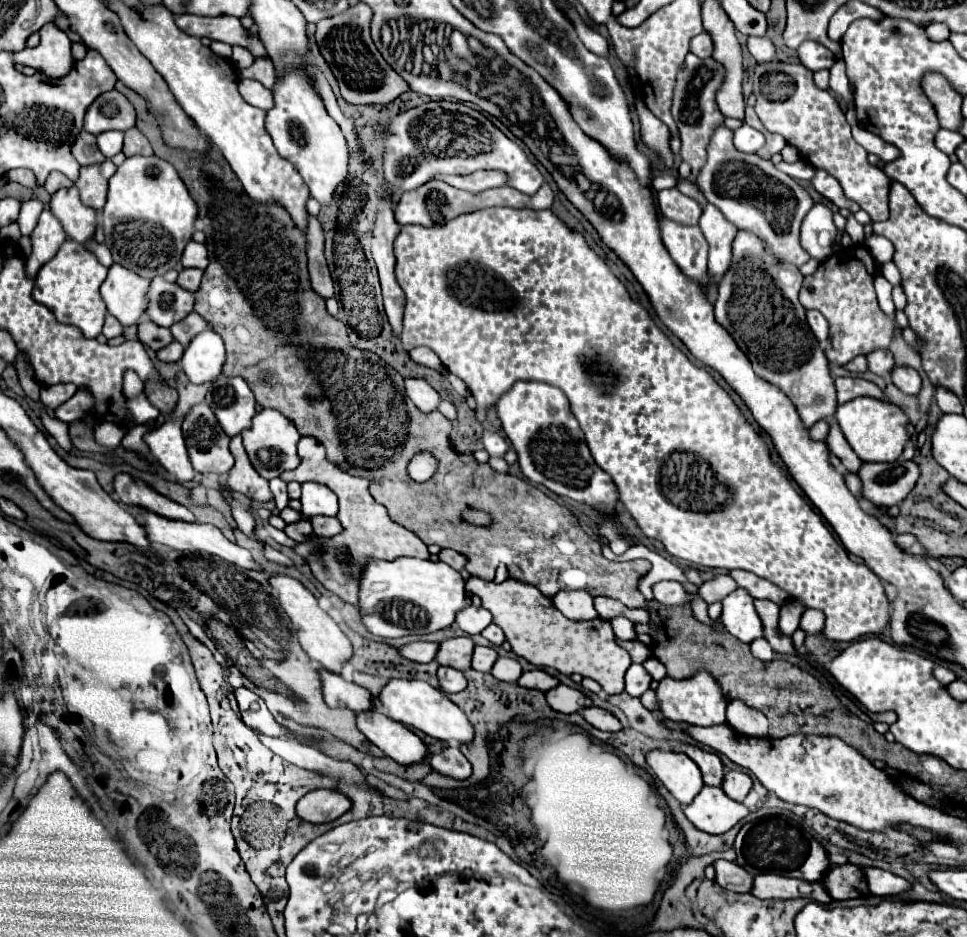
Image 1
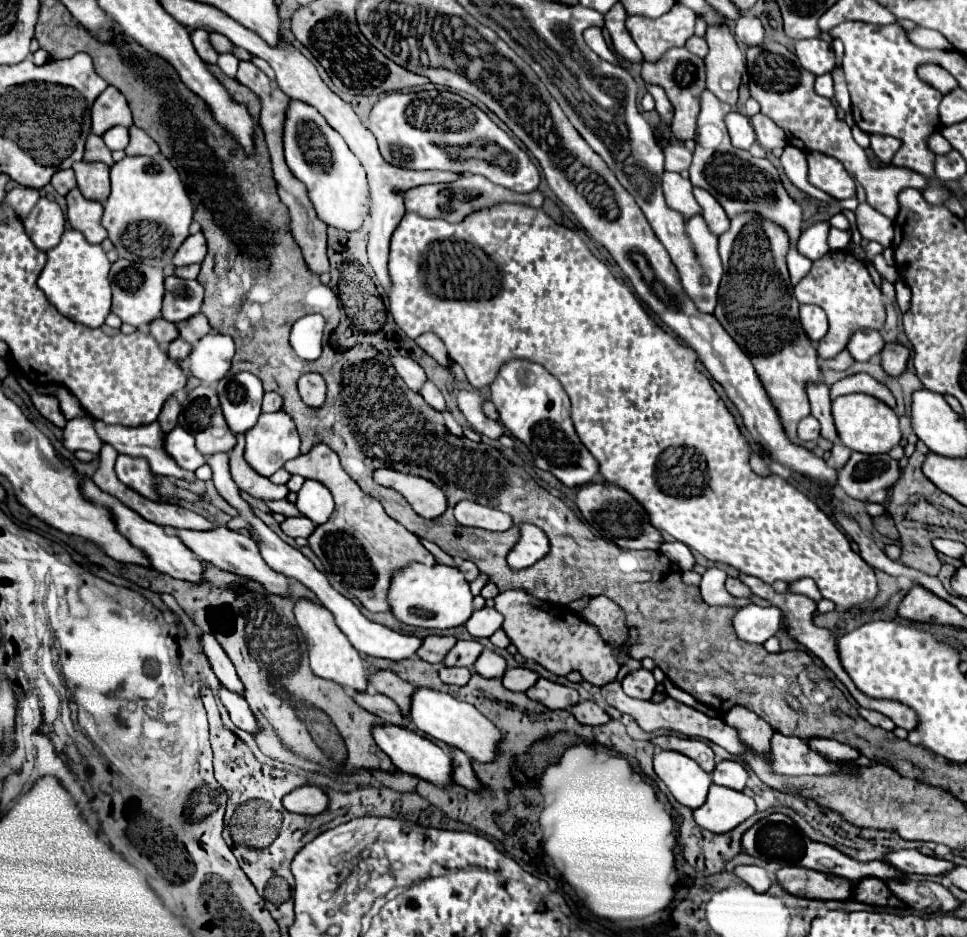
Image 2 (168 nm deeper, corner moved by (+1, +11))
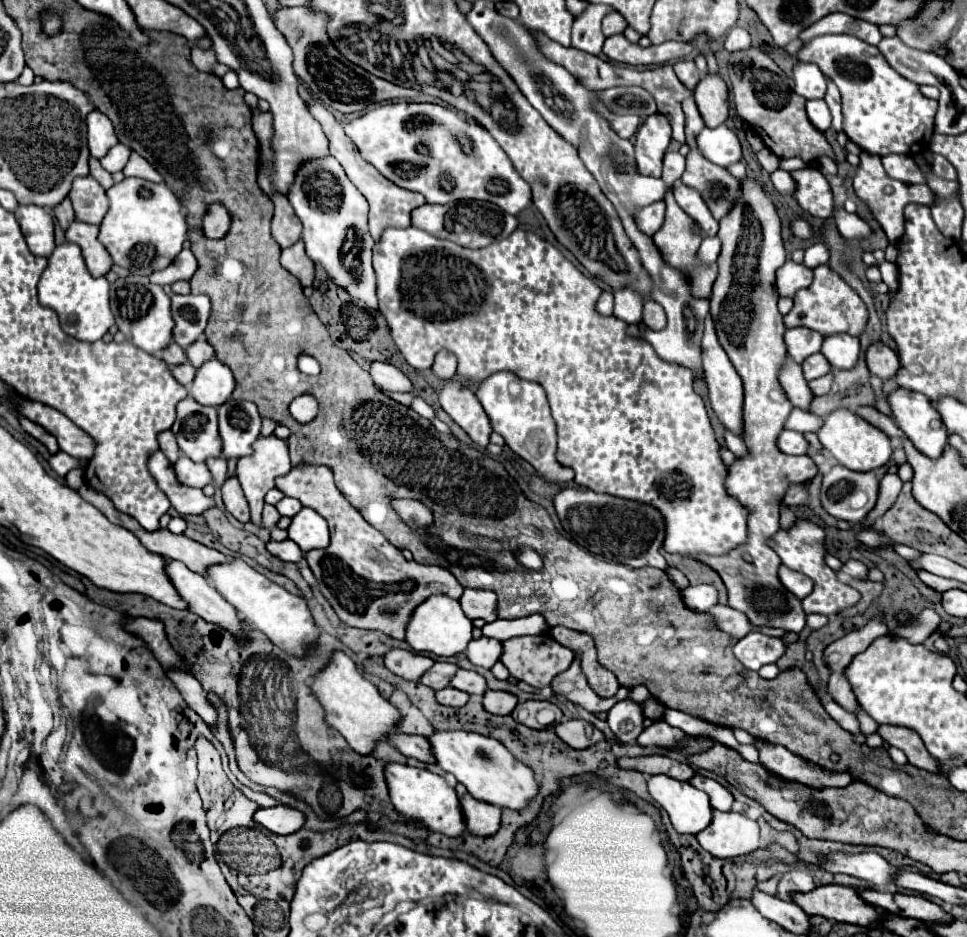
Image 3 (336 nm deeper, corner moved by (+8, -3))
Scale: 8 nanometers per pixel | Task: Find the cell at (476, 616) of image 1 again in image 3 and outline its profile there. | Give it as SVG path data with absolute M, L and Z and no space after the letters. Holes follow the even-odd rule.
M480 636L470 640L466 652L468 660L476 666L484 666L490 668L502 654L502 644L496 638L488 638L488 636Z

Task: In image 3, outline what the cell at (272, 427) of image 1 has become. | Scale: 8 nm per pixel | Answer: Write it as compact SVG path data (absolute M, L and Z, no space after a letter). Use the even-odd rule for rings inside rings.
M274 434L270 436L258 436L254 446L252 446L252 454L250 456L244 456L238 460L238 468L236 468L236 476L242 484L242 490L244 490L244 496L250 504L250 518L252 518L252 524L260 526L262 524L262 504L264 504L264 498L268 488L274 488L274 478L276 476L282 476L282 474L288 474L290 472L290 456L288 456L288 442L282 440L282 438L276 438Z

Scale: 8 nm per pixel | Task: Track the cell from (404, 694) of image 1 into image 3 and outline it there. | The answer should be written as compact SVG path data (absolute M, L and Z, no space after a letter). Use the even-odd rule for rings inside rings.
M434 730L426 740L430 742L430 750L436 758L436 764L444 772L454 774L456 780L464 784L468 792L478 800L500 808L520 810L538 792L534 772L522 762L518 762L508 752L508 748L494 738L466 730Z

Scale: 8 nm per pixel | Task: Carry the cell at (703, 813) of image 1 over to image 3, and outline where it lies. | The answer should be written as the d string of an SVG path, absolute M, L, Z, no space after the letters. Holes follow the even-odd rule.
M714 810L712 822L708 824L708 828L696 834L700 846L716 858L734 858L734 856L742 856L742 854L756 850L760 846L758 836L760 836L760 828L754 820L738 812L720 812L720 810Z

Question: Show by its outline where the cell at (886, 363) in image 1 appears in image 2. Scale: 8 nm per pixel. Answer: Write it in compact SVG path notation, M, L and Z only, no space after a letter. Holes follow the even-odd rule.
M861 328L861 330L853 332L853 336L849 338L847 350L849 350L849 354L855 360L865 362L865 360L877 356L881 352L883 344L885 342L883 342L883 338L881 338L881 334L877 330L873 330L873 328Z

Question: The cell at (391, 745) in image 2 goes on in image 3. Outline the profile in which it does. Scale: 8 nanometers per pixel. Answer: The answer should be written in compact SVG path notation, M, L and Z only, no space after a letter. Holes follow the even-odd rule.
M390 762L384 768L384 772L386 772L392 804L402 816L422 822L428 830L442 832L446 836L458 836L466 830L466 822L462 816L462 806L458 802L456 790L448 786L448 782L440 774L434 774L430 770L422 770L410 764L398 764L398 762Z

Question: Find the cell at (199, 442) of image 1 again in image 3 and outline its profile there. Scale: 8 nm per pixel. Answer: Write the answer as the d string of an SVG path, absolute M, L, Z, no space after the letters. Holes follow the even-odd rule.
M186 396L178 404L178 416L172 426L178 448L194 462L206 462L206 458L222 456L222 440L218 434L216 408L198 404L192 396Z

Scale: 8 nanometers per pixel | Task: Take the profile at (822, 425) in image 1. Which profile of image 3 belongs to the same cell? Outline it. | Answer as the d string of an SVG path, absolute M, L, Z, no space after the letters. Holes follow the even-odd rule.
M784 430L778 436L778 448L782 452L786 452L786 454L806 454L808 448L810 448L810 444L804 438L804 434L794 432L794 430Z

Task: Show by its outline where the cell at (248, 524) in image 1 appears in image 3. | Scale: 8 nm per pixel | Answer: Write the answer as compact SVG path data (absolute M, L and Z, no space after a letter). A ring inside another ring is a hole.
M208 458L206 466L212 472L214 484L222 486L222 482L226 480L226 458Z

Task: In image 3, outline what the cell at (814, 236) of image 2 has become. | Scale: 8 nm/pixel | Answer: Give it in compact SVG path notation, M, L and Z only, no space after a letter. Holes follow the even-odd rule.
M786 260L782 268L776 272L776 286L780 296L794 296L800 288L810 286L812 282L812 268L806 264L798 264L794 260Z

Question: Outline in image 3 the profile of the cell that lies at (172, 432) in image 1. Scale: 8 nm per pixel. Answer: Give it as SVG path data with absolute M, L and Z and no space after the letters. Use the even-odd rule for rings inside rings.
M180 454L178 460L174 462L174 472L176 478L184 484L184 486L192 486L192 488L204 488L206 484L212 482L210 478L210 470L204 464L196 464L190 458L186 458L186 454Z

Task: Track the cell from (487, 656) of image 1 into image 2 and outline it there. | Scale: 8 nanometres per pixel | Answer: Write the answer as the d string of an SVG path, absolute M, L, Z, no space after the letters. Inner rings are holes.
M459 640L445 656L441 666L465 666L471 668L477 656L483 652L483 646L477 640Z

